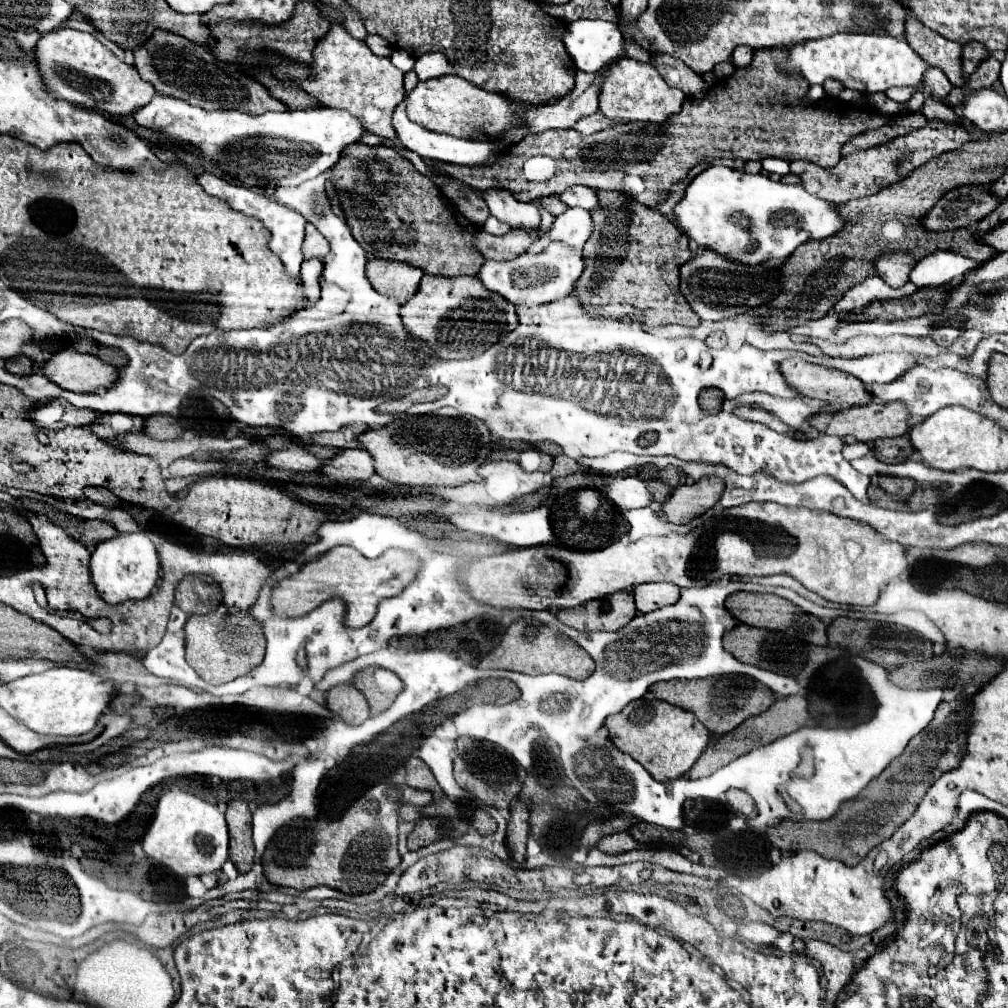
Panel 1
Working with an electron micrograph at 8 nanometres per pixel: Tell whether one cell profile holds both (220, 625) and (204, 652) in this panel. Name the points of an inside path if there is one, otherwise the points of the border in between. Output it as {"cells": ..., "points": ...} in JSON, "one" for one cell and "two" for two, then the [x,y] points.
{"cells":"one","points":[[209,636]]}

